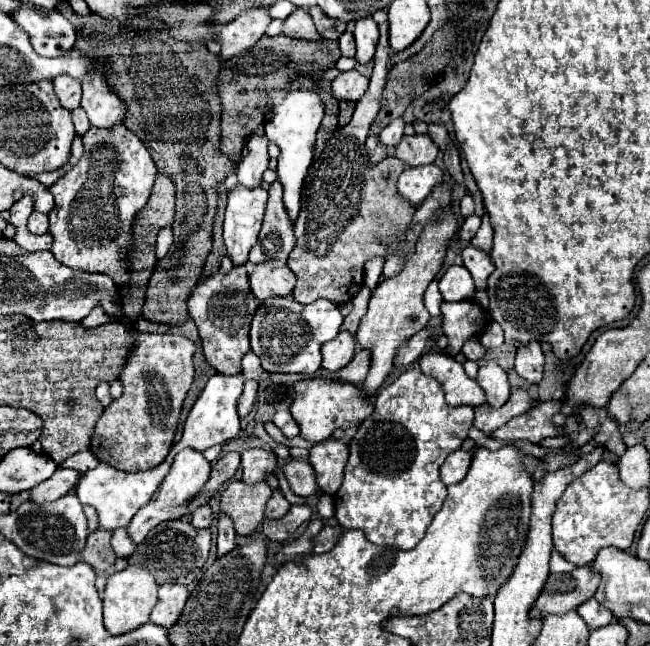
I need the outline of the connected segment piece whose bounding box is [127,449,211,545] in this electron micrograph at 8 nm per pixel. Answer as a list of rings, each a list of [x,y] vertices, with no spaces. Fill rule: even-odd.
[[[183,449],[183,451],[179,451],[179,455],[175,457],[175,461],[171,465],[169,475],[163,479],[163,483],[155,491],[153,499],[145,507],[141,507],[141,511],[131,519],[127,531],[129,531],[129,537],[133,539],[133,543],[137,543],[137,545],[143,543],[143,539],[147,537],[147,533],[155,525],[159,525],[163,521],[169,521],[169,519],[181,519],[183,513],[185,513],[185,509],[187,509],[187,503],[207,483],[209,473],[211,473],[211,463],[203,457],[201,451],[195,451],[195,449]]]

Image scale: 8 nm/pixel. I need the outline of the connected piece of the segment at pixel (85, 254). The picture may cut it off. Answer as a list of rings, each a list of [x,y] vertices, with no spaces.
[[[125,125],[111,127],[111,131],[107,131],[105,127],[103,129],[91,127],[83,135],[83,147],[85,151],[83,157],[77,161],[77,165],[49,187],[49,191],[55,197],[55,207],[49,213],[49,225],[51,225],[49,233],[55,239],[51,253],[69,267],[93,273],[95,271],[107,273],[117,287],[123,287],[123,283],[127,283],[127,247],[131,247],[129,229],[135,213],[143,209],[149,199],[157,167],[143,141]]]

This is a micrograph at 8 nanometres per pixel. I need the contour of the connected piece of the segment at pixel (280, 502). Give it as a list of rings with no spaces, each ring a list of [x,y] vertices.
[[[275,489],[273,491],[273,495],[271,495],[271,499],[267,501],[267,507],[265,507],[265,517],[267,519],[279,519],[279,517],[283,517],[287,511],[289,511],[289,501],[285,499],[285,495],[283,495],[283,491],[281,489]]]

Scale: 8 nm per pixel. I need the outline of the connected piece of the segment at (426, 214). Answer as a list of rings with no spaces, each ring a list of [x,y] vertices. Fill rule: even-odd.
[[[447,185],[437,187],[433,191],[433,195],[417,207],[413,221],[419,223],[423,221],[427,227],[423,229],[423,235],[417,241],[417,249],[415,253],[405,261],[405,267],[399,275],[391,277],[391,279],[383,279],[375,289],[373,289],[373,297],[369,301],[369,311],[367,315],[361,319],[359,329],[357,329],[357,343],[367,349],[371,353],[371,367],[369,367],[369,375],[367,379],[361,383],[361,395],[363,397],[371,397],[379,391],[379,387],[383,385],[383,381],[387,379],[387,375],[393,371],[393,359],[395,359],[395,351],[407,341],[411,339],[411,335],[415,335],[417,331],[421,331],[427,321],[431,319],[427,309],[423,307],[423,293],[429,287],[429,283],[435,279],[437,271],[441,269],[443,257],[445,257],[445,249],[447,243],[453,239],[455,229],[457,229],[457,221],[455,215],[449,211],[449,189]],[[447,207],[443,219],[439,223],[431,223],[433,215],[437,209]]]

